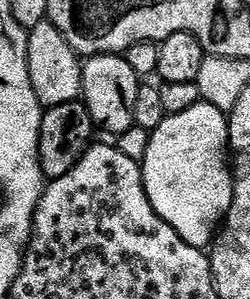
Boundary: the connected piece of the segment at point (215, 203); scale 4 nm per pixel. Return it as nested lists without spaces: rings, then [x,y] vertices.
[[[201,100],[198,104],[194,104],[194,108],[186,108],[186,112],[169,114],[168,117],[162,120],[162,124],[158,124],[156,130],[151,131],[147,135],[147,138],[148,147],[144,150],[144,158],[142,157],[142,169],[146,196],[150,200],[154,212],[158,216],[162,216],[162,220],[166,220],[166,224],[170,224],[170,228],[174,228],[174,232],[178,232],[178,236],[182,236],[182,240],[186,240],[186,244],[190,244],[199,250],[207,251],[211,247],[224,221],[224,217],[230,212],[230,204],[232,203],[232,168],[228,148],[228,114],[223,110],[214,108],[214,104]]]

